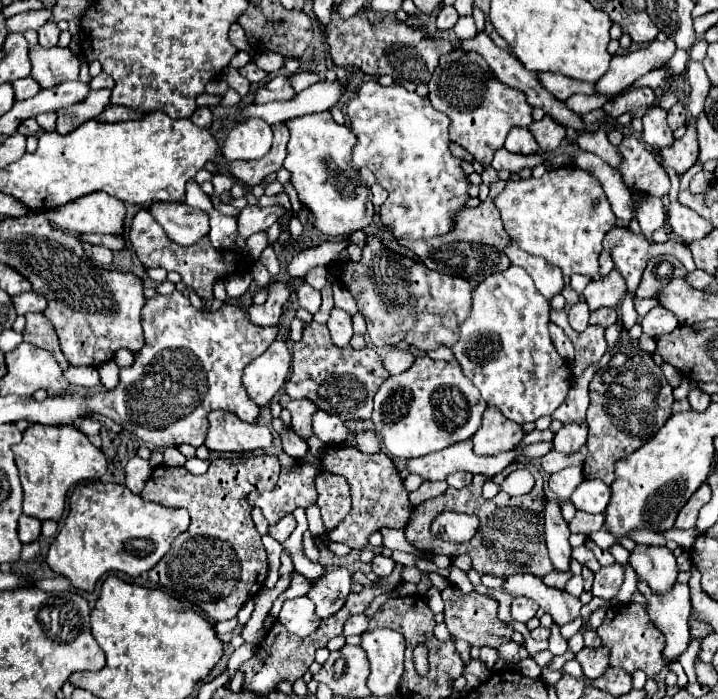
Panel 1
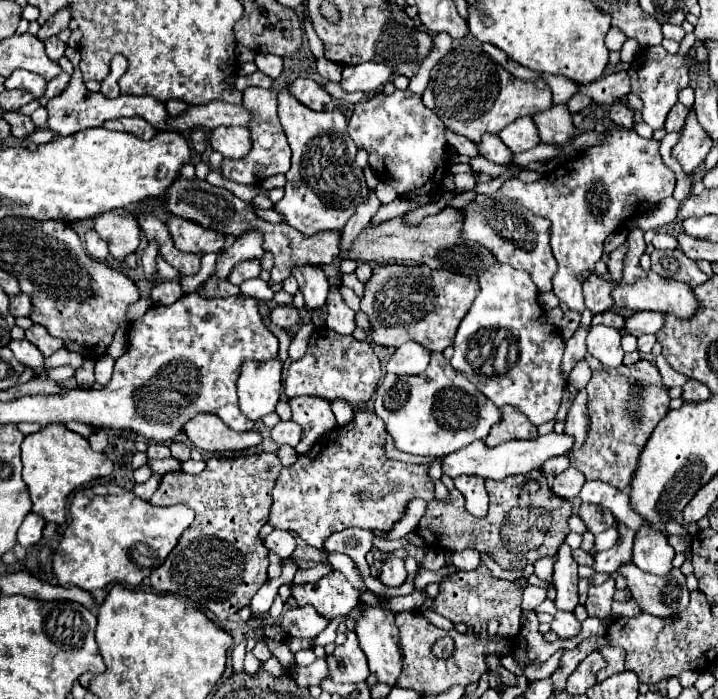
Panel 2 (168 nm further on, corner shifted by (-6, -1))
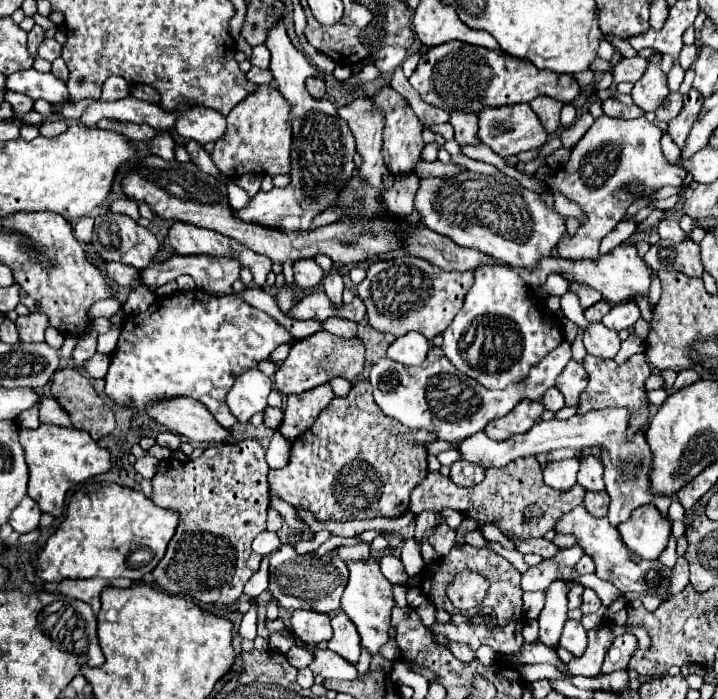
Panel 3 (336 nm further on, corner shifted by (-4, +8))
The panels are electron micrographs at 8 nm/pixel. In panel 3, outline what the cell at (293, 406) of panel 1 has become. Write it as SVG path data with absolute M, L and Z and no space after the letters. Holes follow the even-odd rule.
M330 384L318 386L314 390L302 392L302 394L290 394L286 400L284 422L280 426L280 432L290 442L294 442L314 424L314 418L318 418L318 414L322 410L326 410L326 406L332 402L332 398L334 398L334 392L332 392Z

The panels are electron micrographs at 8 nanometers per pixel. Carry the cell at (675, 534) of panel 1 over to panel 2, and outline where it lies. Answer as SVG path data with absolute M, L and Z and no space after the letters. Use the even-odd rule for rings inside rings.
M586 481L580 495L582 501L586 503L594 503L594 505L602 505L606 509L610 509L616 517L618 523L624 523L628 527L632 527L634 531L638 531L646 521L636 515L628 503L628 493L604 483L604 481Z

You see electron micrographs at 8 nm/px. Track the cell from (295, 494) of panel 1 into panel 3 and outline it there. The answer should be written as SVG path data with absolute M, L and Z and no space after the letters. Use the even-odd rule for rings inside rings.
M354 382L352 390L348 396L344 398L334 398L330 402L330 406L316 418L316 422L312 424L312 428L308 428L302 436L298 436L292 442L292 454L290 454L290 462L280 468L280 470L270 470L268 474L268 482L270 482L270 494L276 498L282 498L288 504L294 506L302 506L304 510L310 510L314 514L316 520L324 522L324 520L354 520L354 518L374 518L374 516L388 516L388 518L396 518L402 516L404 512L408 512L408 502L410 502L410 492L426 478L428 474L428 466L426 466L426 450L424 444L432 442L434 434L426 434L426 430L406 430L398 420L382 414L382 410L378 410L378 404L372 398L372 390L368 382Z

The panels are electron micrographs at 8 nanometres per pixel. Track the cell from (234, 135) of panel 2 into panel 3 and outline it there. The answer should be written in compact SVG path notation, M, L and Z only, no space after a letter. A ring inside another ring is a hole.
M196 106L190 114L182 114L182 118L178 118L178 126L174 130L200 144L218 142L218 138L226 136L226 116L212 108Z

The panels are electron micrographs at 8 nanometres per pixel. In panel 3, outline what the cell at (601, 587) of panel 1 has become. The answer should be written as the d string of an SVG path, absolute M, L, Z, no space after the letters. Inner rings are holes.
M586 588L582 598L584 598L584 602L582 602L582 612L584 612L584 614L588 614L588 612L596 612L596 610L602 606L598 594L596 594L592 588Z

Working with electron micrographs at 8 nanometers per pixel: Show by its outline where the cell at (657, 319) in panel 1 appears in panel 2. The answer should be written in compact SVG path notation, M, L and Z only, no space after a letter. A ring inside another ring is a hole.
M638 311L632 313L630 317L624 319L624 331L632 335L644 335L644 333L656 333L664 323L662 313L652 313L652 311Z

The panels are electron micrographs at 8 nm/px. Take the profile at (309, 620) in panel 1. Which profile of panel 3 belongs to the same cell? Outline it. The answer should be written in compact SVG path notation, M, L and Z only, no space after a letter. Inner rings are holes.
M294 610L290 618L292 632L306 644L318 644L330 640L332 626L328 614L318 614L314 610Z

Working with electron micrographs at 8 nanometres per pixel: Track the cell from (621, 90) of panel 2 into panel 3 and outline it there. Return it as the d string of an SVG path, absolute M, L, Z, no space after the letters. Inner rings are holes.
M634 56L634 58L622 58L614 68L612 68L612 78L614 84L620 82L636 82L642 78L646 70L646 58Z

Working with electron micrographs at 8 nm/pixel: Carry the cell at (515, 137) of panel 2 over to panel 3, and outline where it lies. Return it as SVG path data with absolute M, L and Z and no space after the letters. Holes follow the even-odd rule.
M514 104L514 106L500 106L500 108L494 108L494 110L482 110L478 114L478 118L480 118L478 134L482 138L482 144L490 146L502 158L514 156L514 154L524 152L524 150L538 148L548 138L544 126L538 122L538 116L530 108L530 104Z

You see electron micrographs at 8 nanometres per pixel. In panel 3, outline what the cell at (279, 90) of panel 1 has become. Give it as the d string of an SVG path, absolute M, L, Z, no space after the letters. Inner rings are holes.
M308 78L308 80L306 80L306 90L308 90L308 94L310 94L312 98L316 98L316 100L322 100L324 94L326 94L324 82L322 82L320 78Z

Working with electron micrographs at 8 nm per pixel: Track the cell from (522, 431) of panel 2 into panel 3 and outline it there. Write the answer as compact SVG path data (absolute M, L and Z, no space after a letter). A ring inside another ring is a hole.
M520 400L506 416L496 418L486 426L486 436L492 440L502 440L508 438L510 434L520 434L530 430L538 420L544 410L544 404L534 402L534 400Z

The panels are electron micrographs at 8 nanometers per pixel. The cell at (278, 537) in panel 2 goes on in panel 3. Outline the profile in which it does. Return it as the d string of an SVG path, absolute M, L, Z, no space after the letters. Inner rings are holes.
M264 530L264 532L260 532L256 538L254 538L254 542L252 542L252 546L254 546L254 552L258 552L258 554L262 554L262 556L266 556L266 554L274 554L278 548L280 548L280 538L278 538L278 532L270 532L270 530Z

